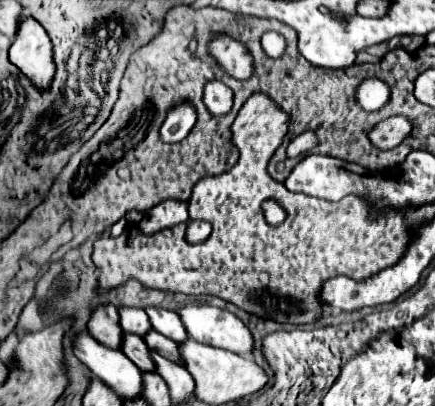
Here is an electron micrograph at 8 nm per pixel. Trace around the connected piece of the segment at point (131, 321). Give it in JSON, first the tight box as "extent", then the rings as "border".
{"extent":[118,309,152,337],"border":[[[118,309],[118,313],[120,313],[120,327],[126,333],[144,337],[148,331],[152,331],[150,319],[144,309]]]}

